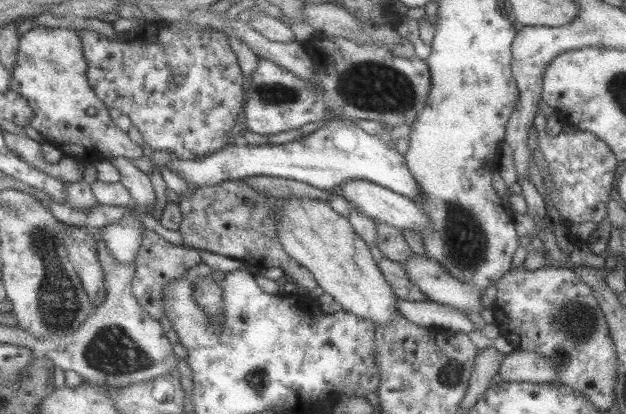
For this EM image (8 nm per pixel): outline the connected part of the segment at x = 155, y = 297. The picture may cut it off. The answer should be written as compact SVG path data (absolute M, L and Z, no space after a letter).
M146 229L142 236L142 246L135 260L135 280L133 281L133 294L142 305L155 319L164 323L168 321L167 306L164 305L163 291L174 280L181 280L192 267L198 266L202 262L202 253L196 248L182 245L174 245Z

